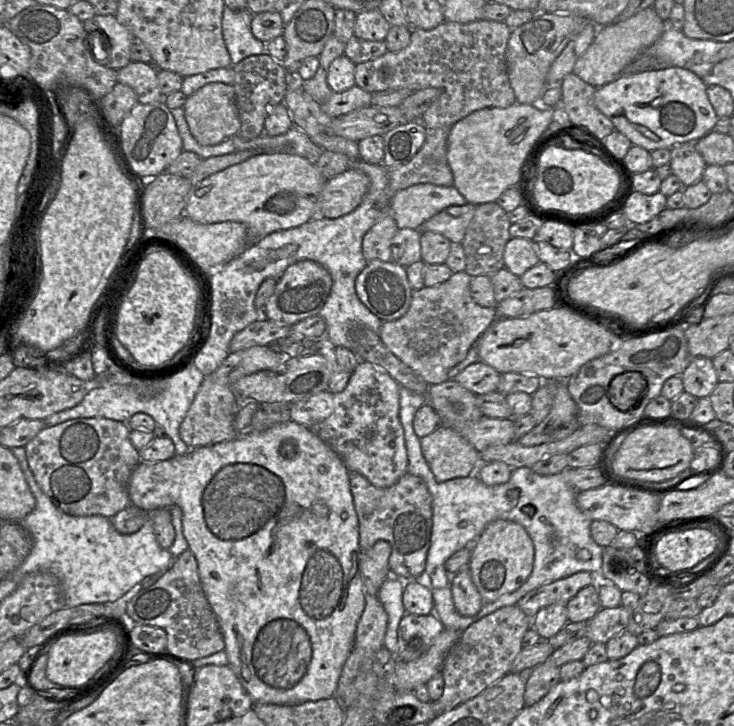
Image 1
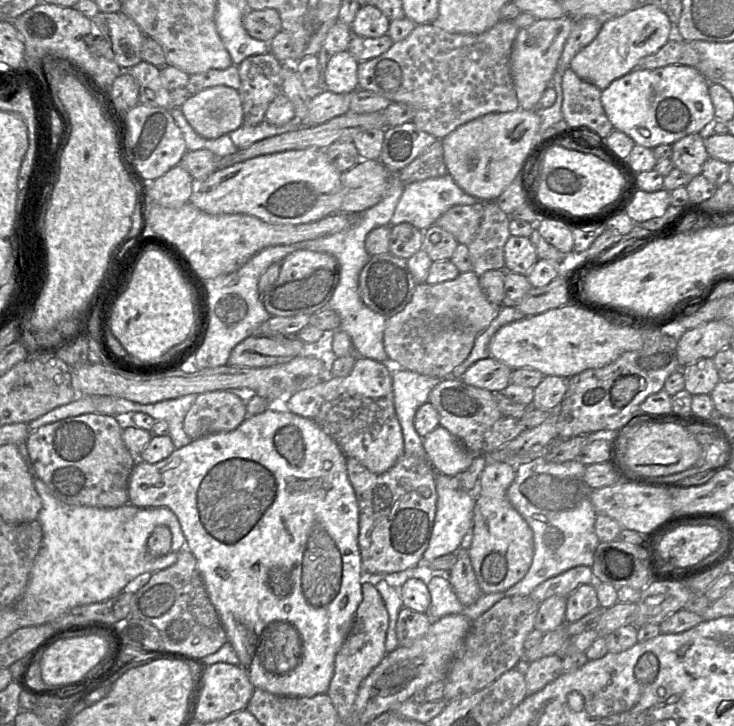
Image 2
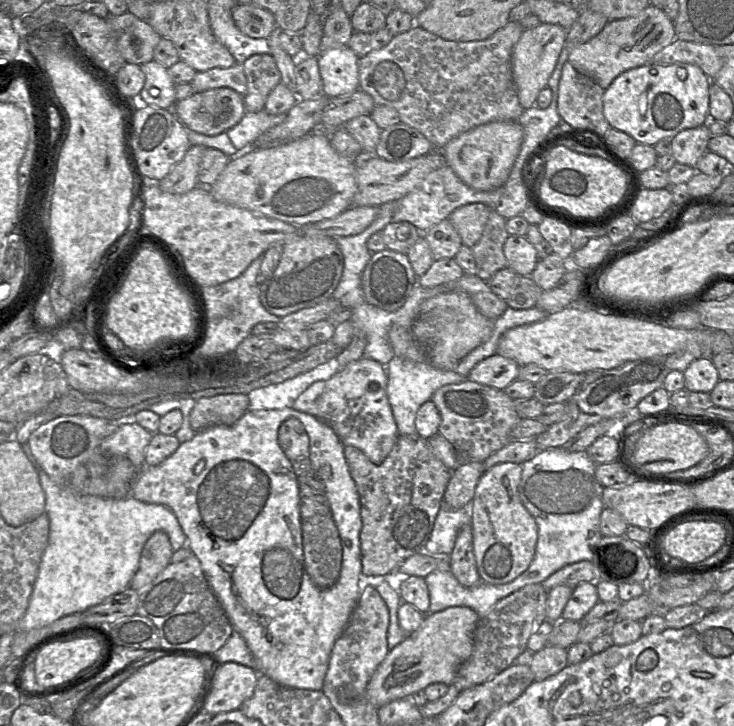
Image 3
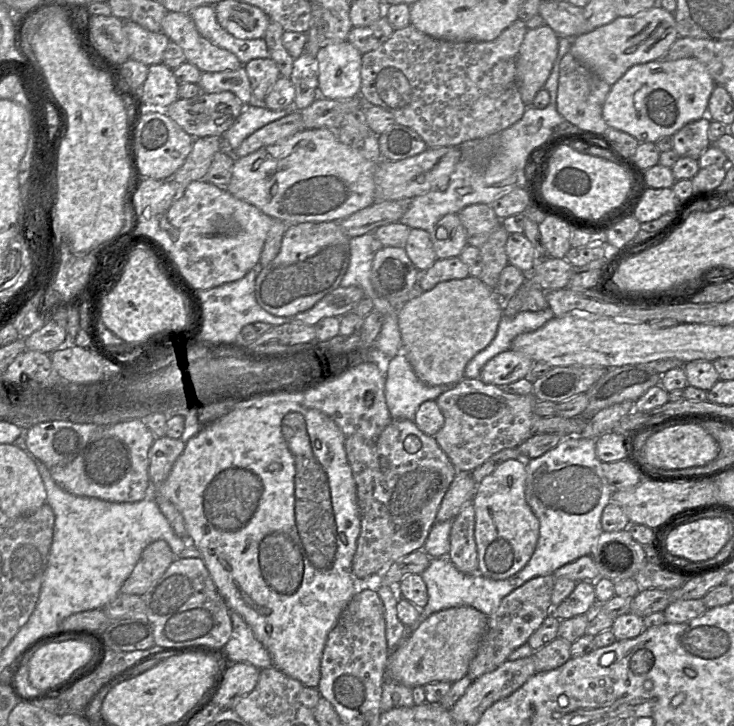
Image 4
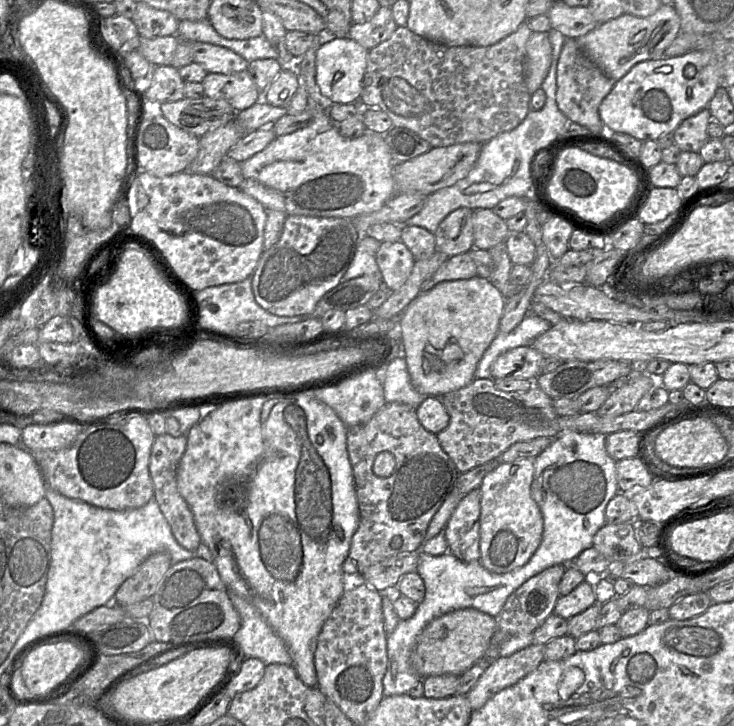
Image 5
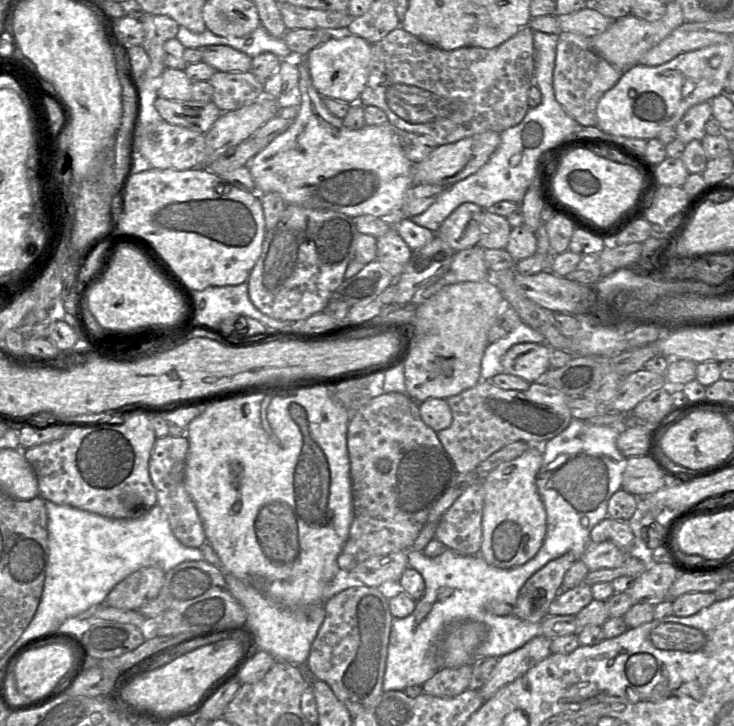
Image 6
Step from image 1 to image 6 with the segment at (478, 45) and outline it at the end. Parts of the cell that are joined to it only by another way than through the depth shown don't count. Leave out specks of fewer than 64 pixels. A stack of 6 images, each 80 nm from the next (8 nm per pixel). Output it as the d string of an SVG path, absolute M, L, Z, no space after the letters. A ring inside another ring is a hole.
M398 26L372 44L369 76L358 102L382 109L394 129L429 136L440 146L486 131L501 133L518 125L529 109L528 90L533 84L534 41L529 26L492 49L462 47L451 51L427 44Z

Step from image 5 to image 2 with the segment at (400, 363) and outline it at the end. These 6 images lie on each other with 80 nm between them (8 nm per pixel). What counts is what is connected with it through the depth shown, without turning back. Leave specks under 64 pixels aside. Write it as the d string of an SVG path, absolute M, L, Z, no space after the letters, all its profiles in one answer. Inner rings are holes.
M396 368L392 371L392 388L394 394L394 407L401 425L404 441L404 453L415 456L426 456L423 447L423 438L419 436L414 427L415 414L423 404L428 402L430 392L440 383L441 379L422 375L404 368Z

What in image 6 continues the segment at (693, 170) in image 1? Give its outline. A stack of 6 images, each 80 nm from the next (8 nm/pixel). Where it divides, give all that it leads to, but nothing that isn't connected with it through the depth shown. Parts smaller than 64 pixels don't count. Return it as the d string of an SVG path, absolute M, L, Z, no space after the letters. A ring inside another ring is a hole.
M703 102L691 107L676 125L676 138L685 145L692 140L701 141L706 135L705 124L712 117L710 102Z

